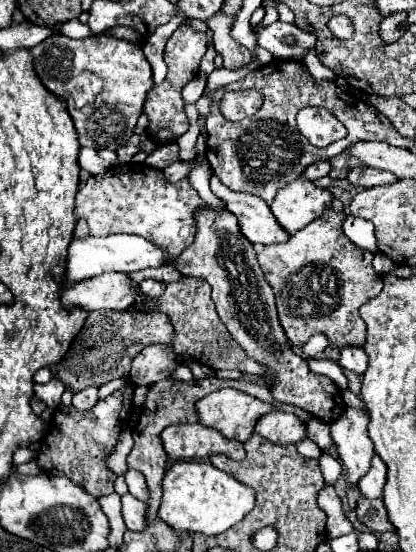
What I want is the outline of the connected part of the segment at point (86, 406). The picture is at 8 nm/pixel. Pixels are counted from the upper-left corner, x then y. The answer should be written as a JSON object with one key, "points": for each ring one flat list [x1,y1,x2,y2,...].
{"points":[[88,386,86,390,80,390,74,394,72,398,72,406,76,406,76,410,90,410,94,404,98,402,98,388]]}

